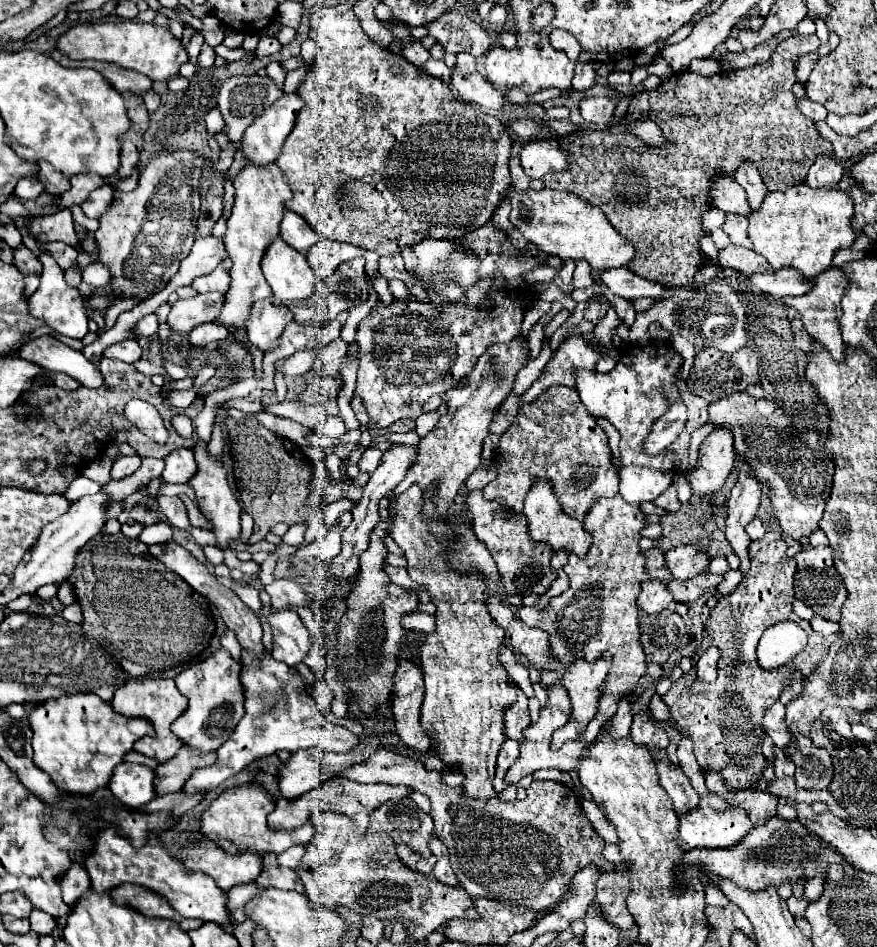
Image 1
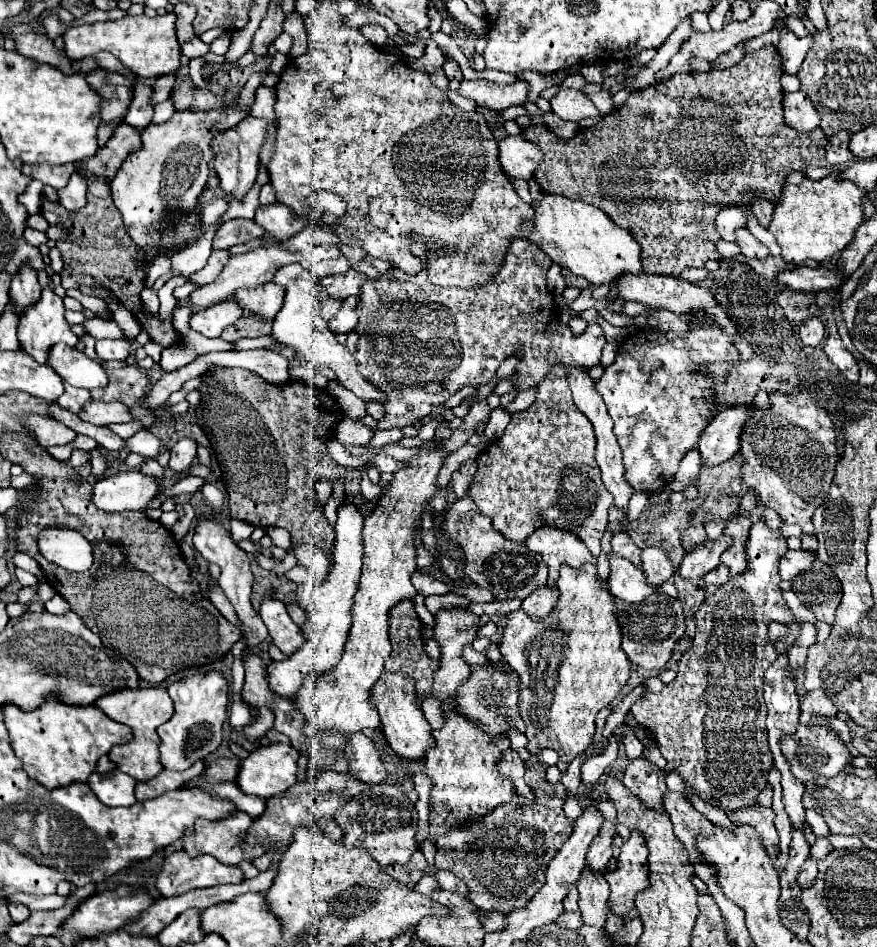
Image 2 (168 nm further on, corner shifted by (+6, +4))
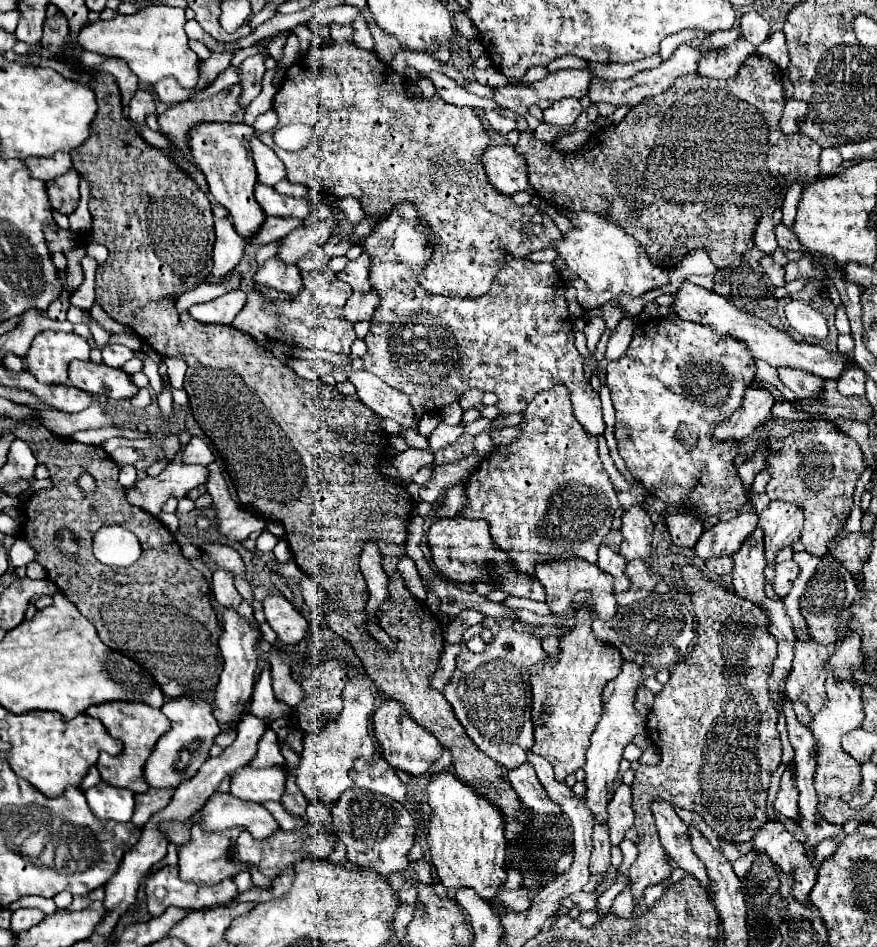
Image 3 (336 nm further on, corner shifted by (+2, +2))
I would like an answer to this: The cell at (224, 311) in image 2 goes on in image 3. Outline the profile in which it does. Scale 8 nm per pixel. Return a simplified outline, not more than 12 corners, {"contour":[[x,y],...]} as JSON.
{"contour":[[234,290],[194,304],[188,312],[204,324],[232,324],[246,294]]}

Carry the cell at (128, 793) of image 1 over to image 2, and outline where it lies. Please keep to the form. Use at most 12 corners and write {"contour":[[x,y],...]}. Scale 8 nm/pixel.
{"contour":[[122,772],[92,774],[88,786],[106,806],[132,806],[136,782]]}

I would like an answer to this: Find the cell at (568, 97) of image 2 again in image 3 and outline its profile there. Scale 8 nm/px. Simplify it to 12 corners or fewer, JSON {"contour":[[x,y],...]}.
{"contour":[[562,98],[544,110],[544,122],[570,126],[580,100]]}

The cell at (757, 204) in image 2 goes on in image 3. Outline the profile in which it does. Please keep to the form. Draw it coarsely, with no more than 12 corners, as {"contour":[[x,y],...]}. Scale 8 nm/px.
{"contour":[[786,226],[776,228],[780,248],[802,250],[794,232]]}

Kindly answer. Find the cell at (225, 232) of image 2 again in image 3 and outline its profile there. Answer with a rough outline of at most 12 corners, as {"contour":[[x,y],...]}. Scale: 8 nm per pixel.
{"contour":[[266,218],[254,246],[282,240],[298,228],[298,218]]}

